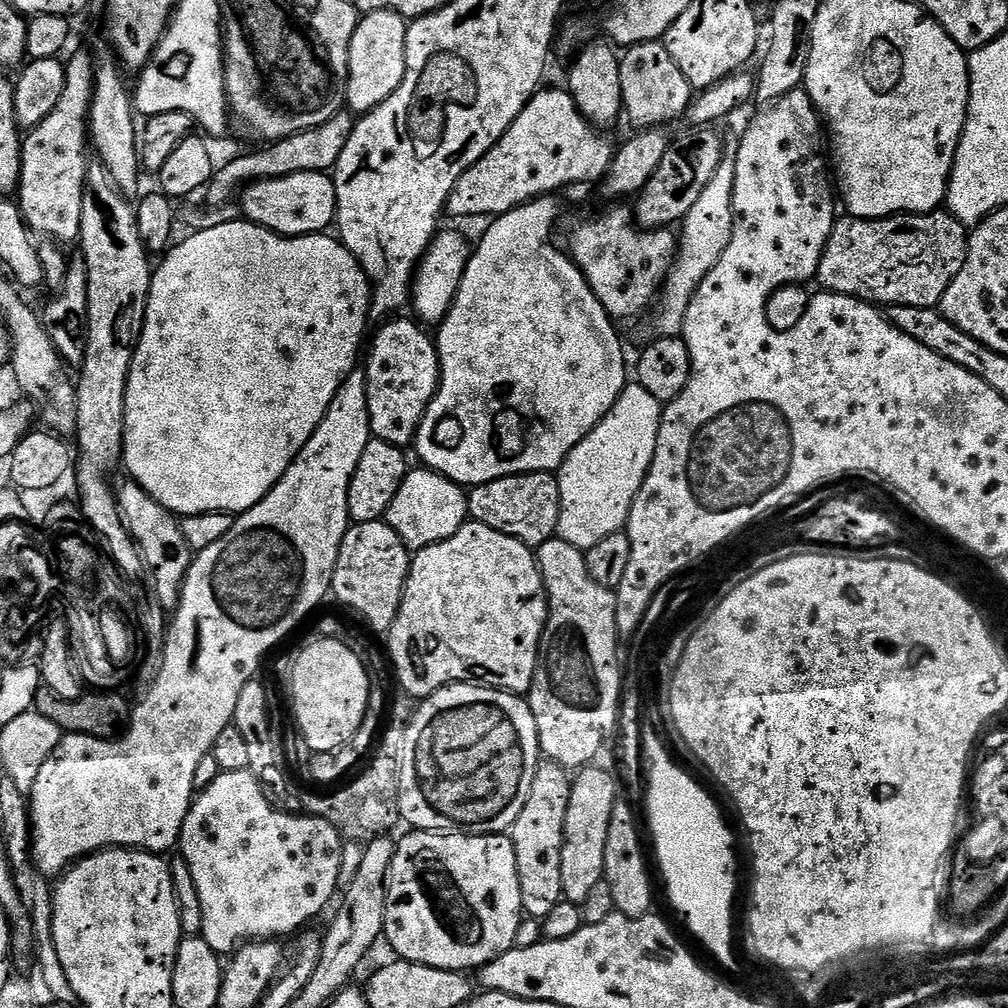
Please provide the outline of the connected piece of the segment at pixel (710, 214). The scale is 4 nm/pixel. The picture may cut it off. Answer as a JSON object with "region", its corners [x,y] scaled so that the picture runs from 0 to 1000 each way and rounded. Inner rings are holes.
{"region":[[[731,109],[723,113],[720,126],[716,134],[718,140],[718,156],[712,161],[712,169],[708,169],[708,177],[704,177],[704,185],[696,188],[692,200],[688,200],[685,212],[681,212],[677,219],[677,227],[673,234],[673,249],[668,258],[663,273],[657,283],[657,293],[653,298],[653,305],[646,311],[647,333],[675,333],[679,327],[681,308],[687,294],[692,288],[696,276],[708,268],[716,248],[724,240],[724,232],[728,224],[729,212],[726,210],[726,189],[728,188],[728,169],[730,168],[730,154],[734,148],[734,139],[742,127],[743,112]],[[655,306],[655,307],[654,307]],[[652,309],[652,310],[651,310]],[[651,310],[651,311],[650,311]]]}

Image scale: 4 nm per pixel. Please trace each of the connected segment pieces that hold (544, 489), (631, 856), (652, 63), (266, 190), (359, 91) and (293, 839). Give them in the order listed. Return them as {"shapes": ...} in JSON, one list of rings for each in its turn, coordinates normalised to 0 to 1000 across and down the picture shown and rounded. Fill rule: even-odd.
{"shapes":[[[[515,468],[471,481],[464,488],[464,510],[471,519],[486,522],[531,546],[552,532],[556,513],[555,475],[547,468]]],[[[619,792],[612,793],[609,808],[605,808],[605,823],[601,827],[601,855],[599,872],[605,875],[609,886],[609,899],[616,909],[632,913],[635,909],[644,908],[647,901],[647,869],[643,866],[644,850],[635,841],[631,831],[636,825],[636,818],[631,818],[631,810]]],[[[655,40],[639,41],[624,47],[615,56],[615,72],[617,73],[617,97],[619,98],[619,111],[621,115],[631,122],[632,128],[654,127],[666,124],[666,119],[671,119],[680,114],[684,103],[688,98],[688,88],[687,82],[673,69],[673,62],[665,58],[665,50]]],[[[319,171],[288,173],[284,177],[256,179],[241,188],[236,194],[236,202],[242,205],[241,217],[257,226],[267,226],[278,234],[308,234],[321,232],[330,225],[333,216],[333,181],[328,174]]],[[[375,10],[356,17],[351,38],[347,42],[345,59],[345,90],[343,103],[350,112],[369,111],[383,101],[399,81],[403,73],[403,34],[405,24],[402,17],[387,10]]],[[[247,765],[219,766],[216,772],[212,772],[212,776],[208,776],[208,780],[199,782],[193,787],[190,803],[185,808],[185,815],[181,815],[177,845],[185,855],[185,859],[188,859],[188,867],[192,870],[192,879],[196,879],[196,895],[200,895],[200,932],[215,946],[223,946],[222,944],[230,946],[247,935],[274,933],[279,931],[278,929],[288,928],[289,925],[295,924],[294,926],[297,926],[299,923],[305,922],[309,918],[306,916],[328,895],[333,880],[335,880],[334,885],[338,880],[337,860],[341,857],[341,840],[343,837],[337,824],[331,819],[327,819],[327,815],[323,815],[323,812],[318,810],[309,808],[293,810],[290,806],[282,805],[286,804],[275,804],[272,801],[271,795],[267,794],[265,785],[258,779],[256,772],[252,772],[252,768]]]]}

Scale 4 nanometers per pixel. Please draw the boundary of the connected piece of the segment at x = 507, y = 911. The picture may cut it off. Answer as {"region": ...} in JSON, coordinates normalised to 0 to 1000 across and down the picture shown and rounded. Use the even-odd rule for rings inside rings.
{"region":[[[409,823],[396,830],[391,855],[385,864],[380,932],[399,952],[438,962],[475,962],[512,936],[518,912],[518,883],[507,828],[441,827]]]}

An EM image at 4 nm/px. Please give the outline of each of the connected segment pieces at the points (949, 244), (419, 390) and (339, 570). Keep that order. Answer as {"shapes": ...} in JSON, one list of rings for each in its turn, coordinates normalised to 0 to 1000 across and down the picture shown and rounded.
{"shapes":[[[[939,208],[881,214],[878,218],[830,217],[813,257],[813,285],[831,294],[847,294],[870,304],[930,305],[958,260],[961,233],[961,227]]],[[[385,315],[378,320],[381,322],[374,327],[373,334],[365,345],[365,362],[360,362],[359,368],[363,375],[363,395],[370,434],[379,438],[387,438],[395,444],[404,445],[412,438],[415,423],[437,386],[437,350],[433,348],[430,334],[424,333],[412,316],[393,316],[397,315]]],[[[380,515],[349,520],[337,543],[329,570],[328,590],[350,603],[371,626],[383,629],[389,624],[405,576],[407,546]]]]}

